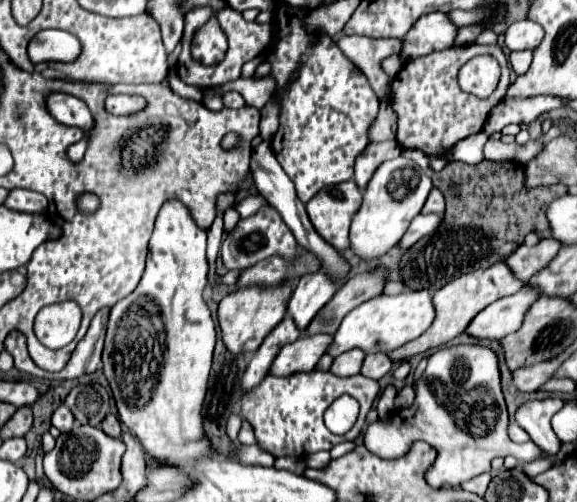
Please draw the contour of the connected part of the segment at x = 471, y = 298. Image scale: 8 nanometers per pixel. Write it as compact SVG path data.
M505 261L489 267L489 269L479 269L479 271L473 271L473 273L465 273L457 279L453 279L451 283L447 283L445 287L441 287L439 291L435 291L433 295L433 307L435 307L435 321L433 325L429 327L427 333L423 333L419 339L415 341L409 341L407 345L401 345L401 349L395 349L393 353L387 353L387 357L395 363L399 361L407 361L407 359L413 359L417 355L423 355L427 353L429 349L437 349L445 343L449 343L453 337L461 335L463 329L469 325L469 321L481 311L485 309L487 305L491 305L493 301L501 299L501 297L507 297L507 295L513 295L521 289L521 281L517 281L509 267L505 265Z

